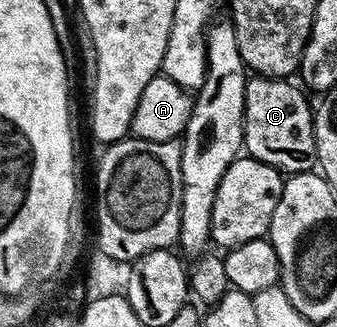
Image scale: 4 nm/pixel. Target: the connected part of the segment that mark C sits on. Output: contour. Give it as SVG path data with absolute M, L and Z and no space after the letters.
M253 75L244 86L244 142L243 151L256 160L266 162L282 174L310 172L317 167L316 126L313 105L308 105L305 93L288 84L287 79Z

